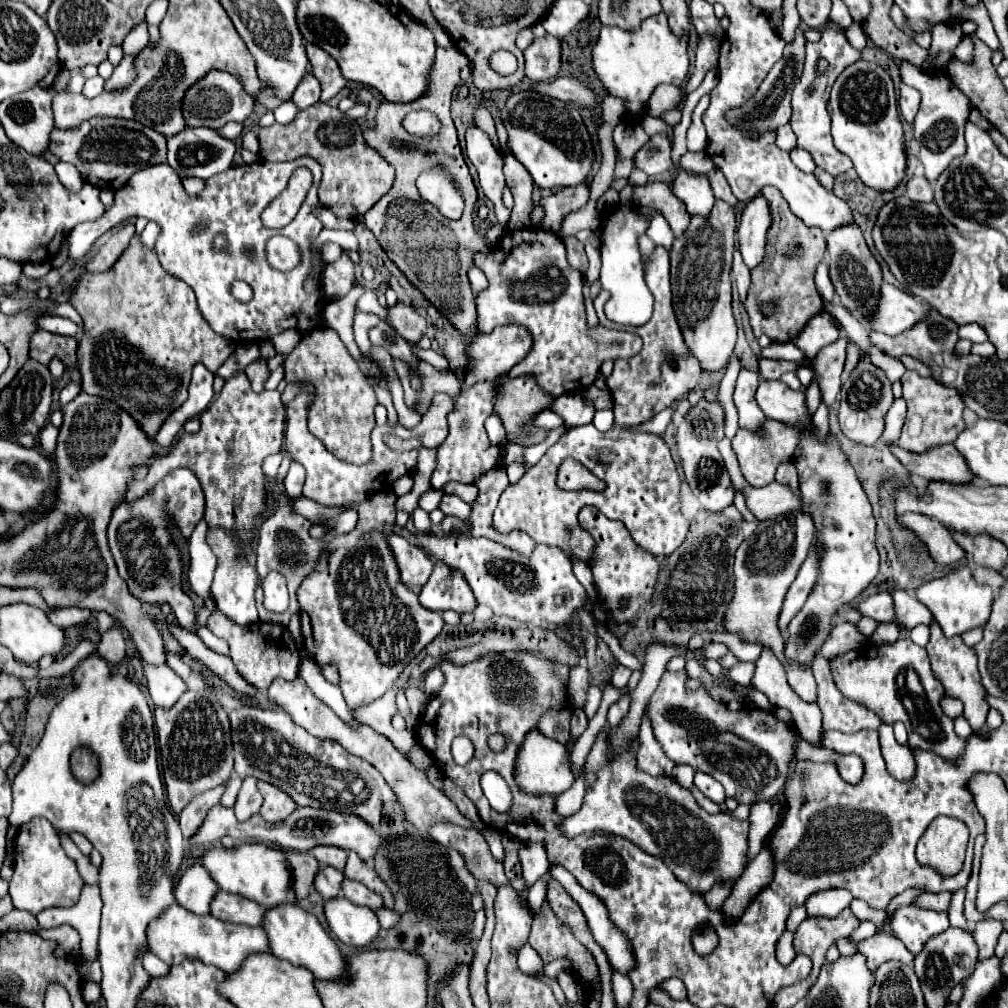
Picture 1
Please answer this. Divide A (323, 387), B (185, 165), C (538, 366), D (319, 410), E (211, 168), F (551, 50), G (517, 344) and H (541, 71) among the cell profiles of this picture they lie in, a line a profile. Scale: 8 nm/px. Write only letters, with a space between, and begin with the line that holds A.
A D
B E
C
F H
G

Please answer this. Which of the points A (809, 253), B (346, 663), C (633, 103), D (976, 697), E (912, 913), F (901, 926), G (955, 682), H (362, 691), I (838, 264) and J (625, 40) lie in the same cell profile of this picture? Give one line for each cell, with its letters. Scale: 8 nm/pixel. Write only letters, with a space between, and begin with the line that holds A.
A
B H
C J
D G
E F
I

